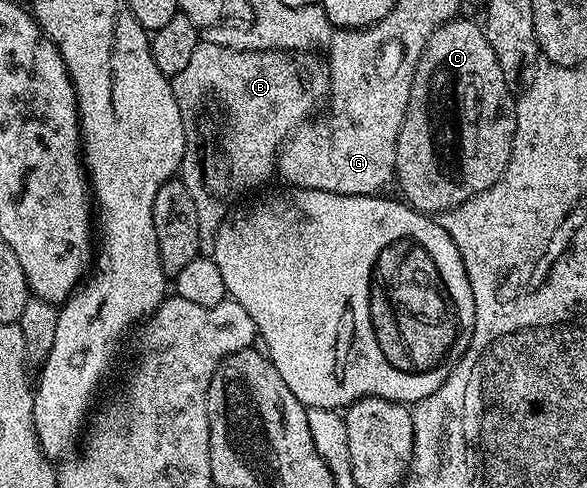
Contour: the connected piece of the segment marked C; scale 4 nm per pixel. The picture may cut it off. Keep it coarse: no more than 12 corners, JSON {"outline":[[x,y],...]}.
{"outline":[[478,21],[431,34],[395,150],[426,214],[495,186],[517,102]]}

